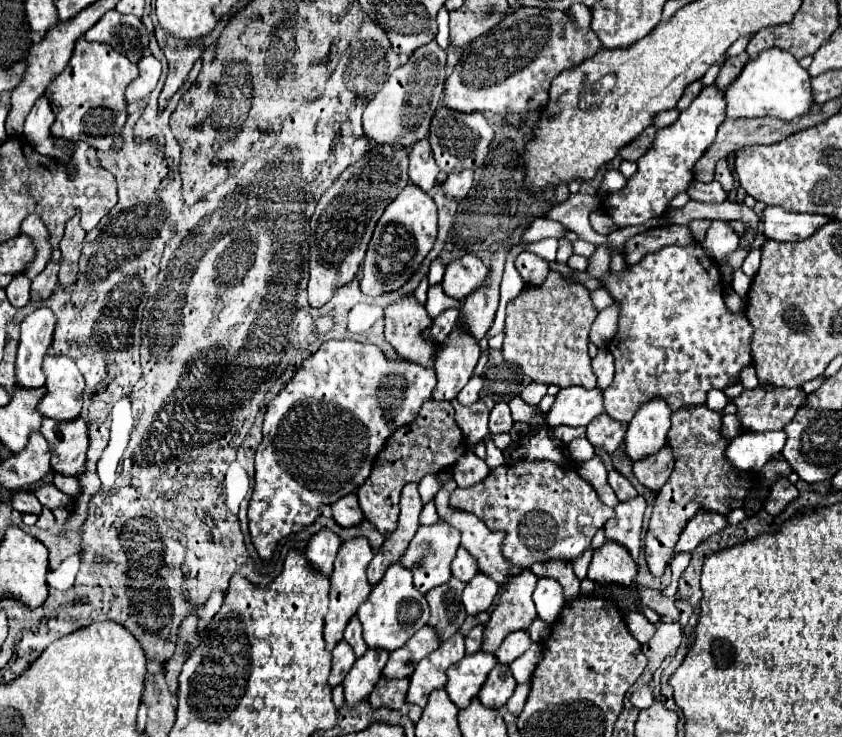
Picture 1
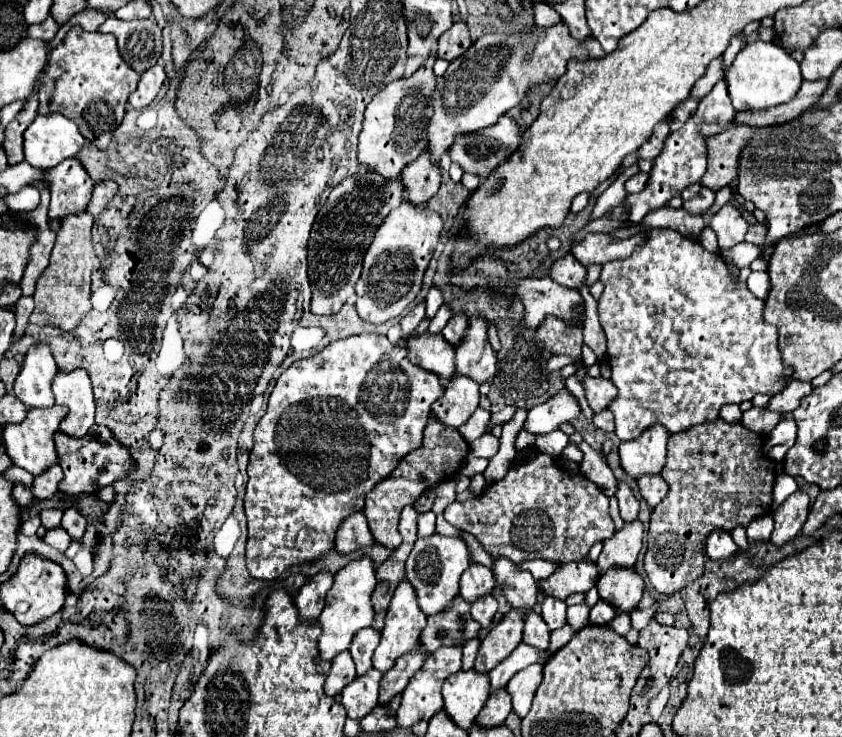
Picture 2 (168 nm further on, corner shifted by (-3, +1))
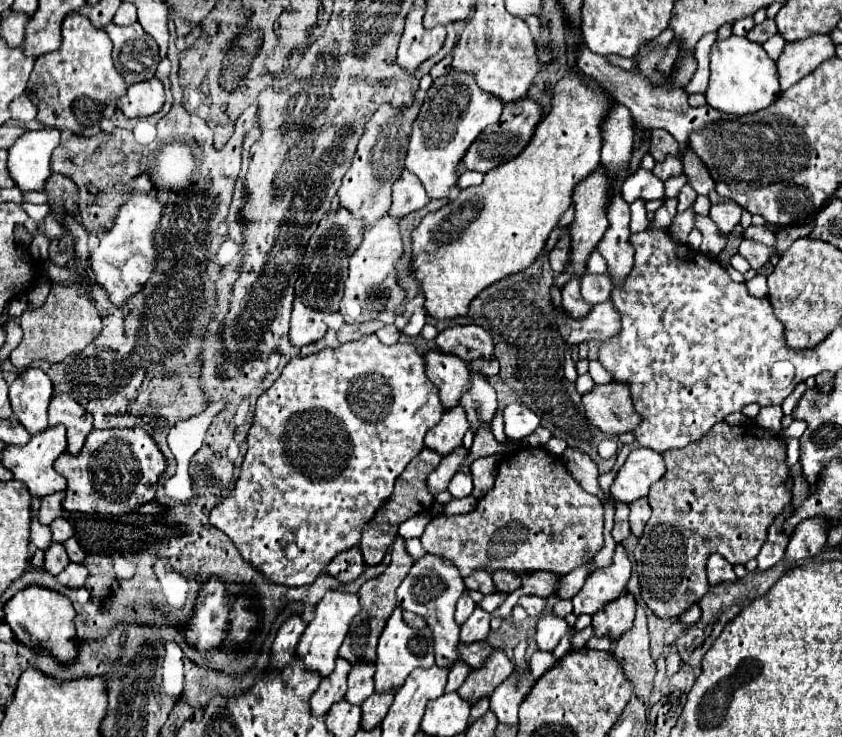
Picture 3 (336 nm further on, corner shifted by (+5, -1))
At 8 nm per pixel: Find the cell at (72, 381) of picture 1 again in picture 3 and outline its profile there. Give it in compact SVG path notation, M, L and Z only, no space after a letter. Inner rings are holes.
M67 393L53 397L49 403L49 425L63 423L67 427L67 453L77 455L87 433L93 429L93 417Z

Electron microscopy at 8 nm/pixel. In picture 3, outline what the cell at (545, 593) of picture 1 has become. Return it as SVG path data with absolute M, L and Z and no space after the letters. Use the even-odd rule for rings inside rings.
M545 613L541 619L537 619L537 627L535 627L535 641L539 645L539 649L543 651L553 651L555 645L559 643L559 639L573 631L575 627L569 625L563 617L557 617L555 613Z

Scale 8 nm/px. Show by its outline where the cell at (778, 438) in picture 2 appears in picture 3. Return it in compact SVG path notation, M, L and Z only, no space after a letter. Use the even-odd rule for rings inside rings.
M793 421L789 427L785 427L785 429L779 431L779 439L781 439L783 443L787 443L789 439L799 439L799 437L803 435L803 431L805 431L803 421Z

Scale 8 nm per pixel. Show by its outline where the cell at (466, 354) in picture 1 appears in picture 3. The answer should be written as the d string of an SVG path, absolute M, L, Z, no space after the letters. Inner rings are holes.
M463 405L445 409L441 415L441 421L427 431L425 445L429 445L429 449L439 451L441 455L447 455L463 443L463 435L467 431L467 427L469 427L469 423L467 423L467 413L465 413Z

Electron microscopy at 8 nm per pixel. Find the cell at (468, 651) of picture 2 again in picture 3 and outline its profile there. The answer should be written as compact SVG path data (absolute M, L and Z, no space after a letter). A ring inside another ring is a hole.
M463 661L451 665L451 673L449 673L449 681L447 681L445 691L457 691L461 687L461 683L465 681L469 671L471 671L471 667L467 667Z

